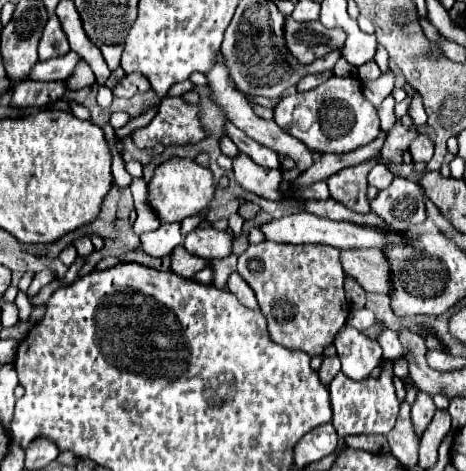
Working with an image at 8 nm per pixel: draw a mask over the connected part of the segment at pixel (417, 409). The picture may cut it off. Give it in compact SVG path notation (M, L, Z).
M417 392L417 398L415 398L413 406L411 406L411 422L415 426L417 436L423 434L423 430L427 428L427 424L433 418L433 414L435 414L435 404L433 404L431 394Z

